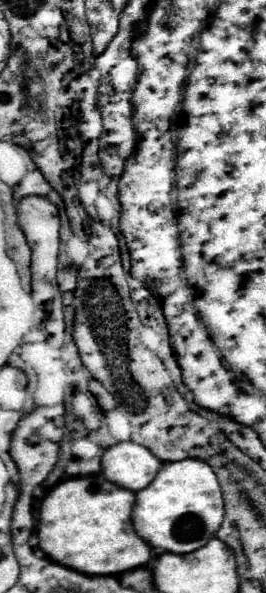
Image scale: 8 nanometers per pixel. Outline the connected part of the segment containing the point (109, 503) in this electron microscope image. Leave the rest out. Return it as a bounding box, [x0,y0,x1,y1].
[38,476,152,576]

